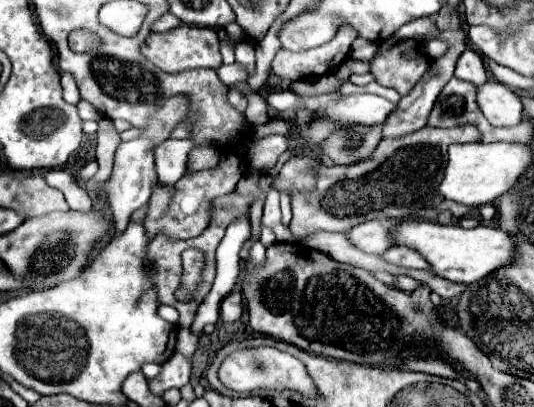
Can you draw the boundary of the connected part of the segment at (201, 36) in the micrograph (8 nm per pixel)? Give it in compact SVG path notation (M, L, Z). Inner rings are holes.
M182 23L174 31L170 29L168 33L150 33L144 45L140 45L140 53L166 73L178 73L184 69L198 69L198 67L216 69L222 65L216 31L210 27L188 27L186 23Z

